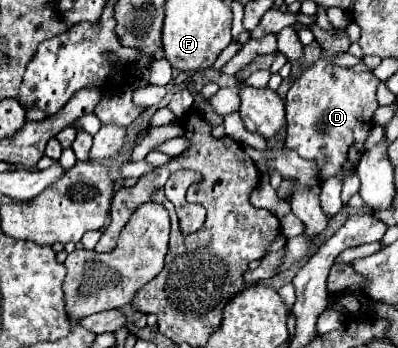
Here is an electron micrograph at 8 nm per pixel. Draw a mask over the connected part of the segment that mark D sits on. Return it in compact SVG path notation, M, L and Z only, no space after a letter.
M327 58L317 60L287 92L287 146L299 156L315 160L323 178L333 174L345 178L365 152L363 144L373 128L373 112L379 106L375 98L377 84L379 80L371 72L357 74L349 68L333 66Z

